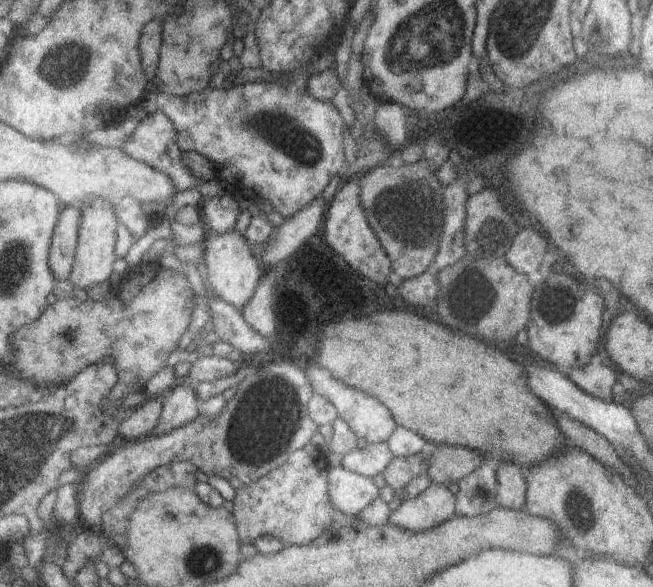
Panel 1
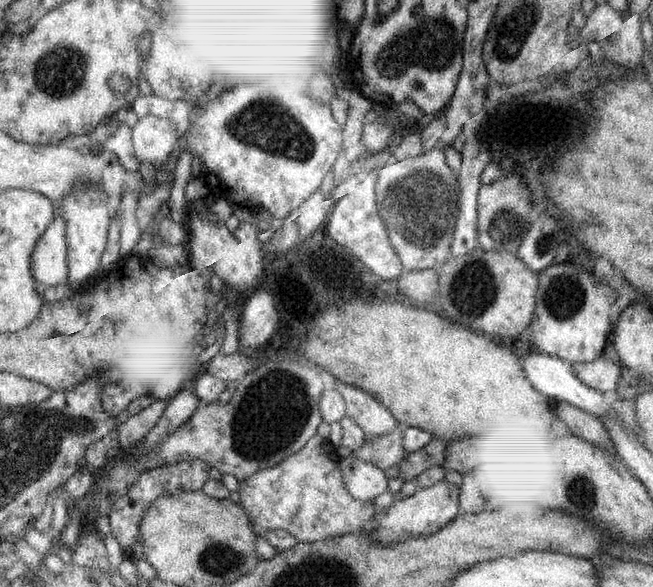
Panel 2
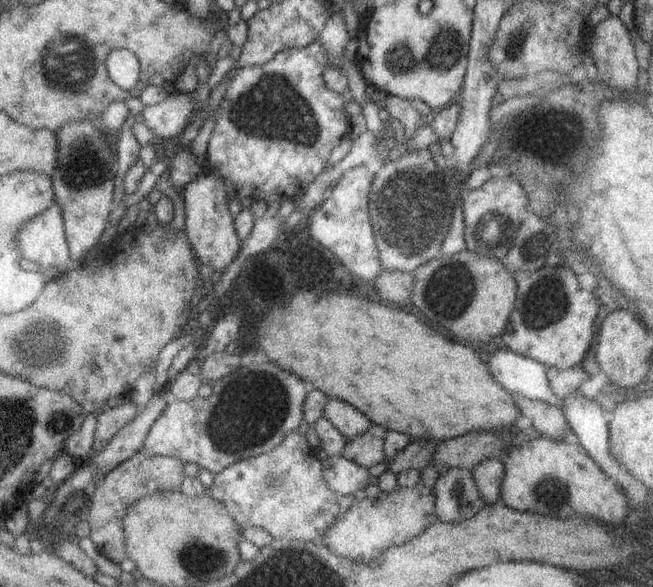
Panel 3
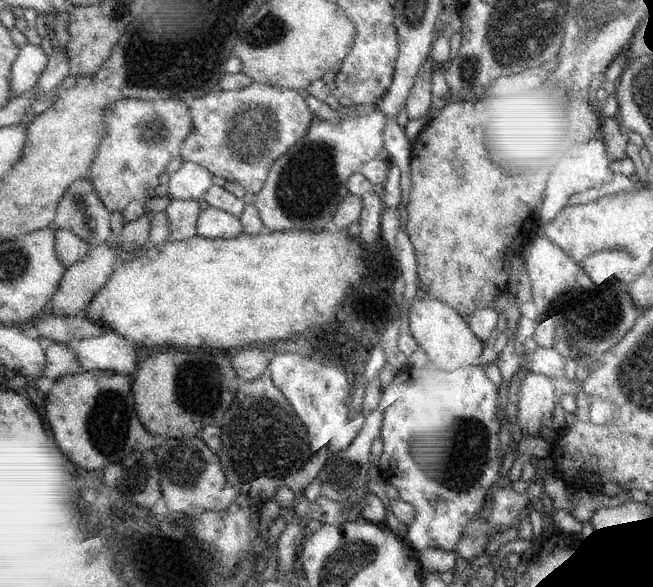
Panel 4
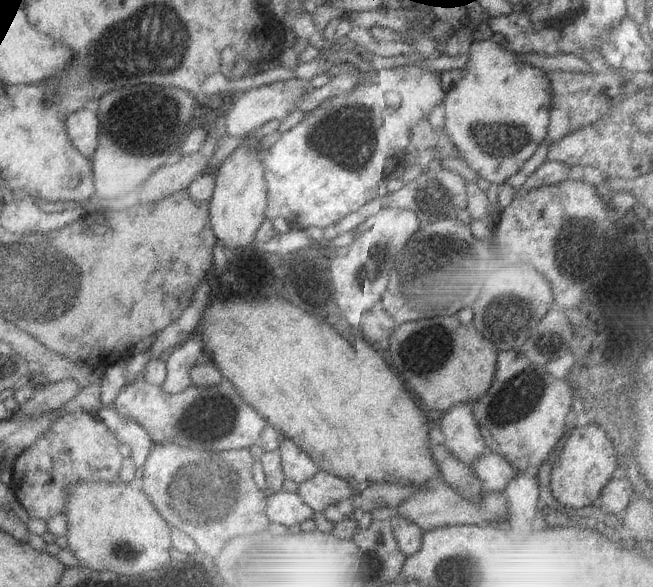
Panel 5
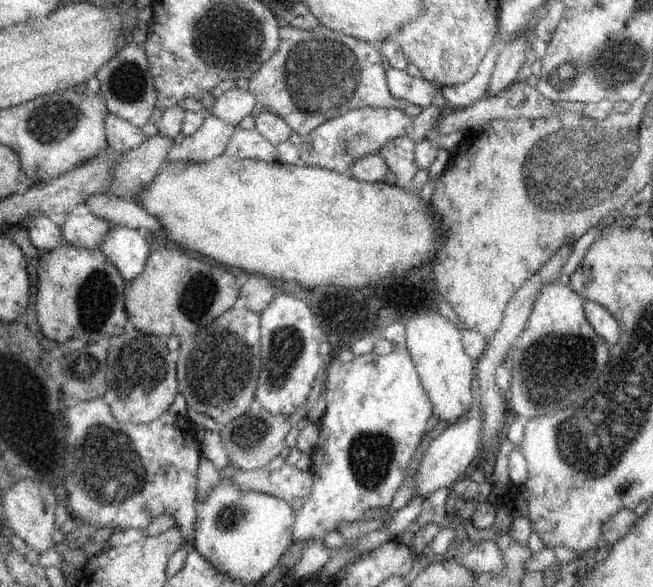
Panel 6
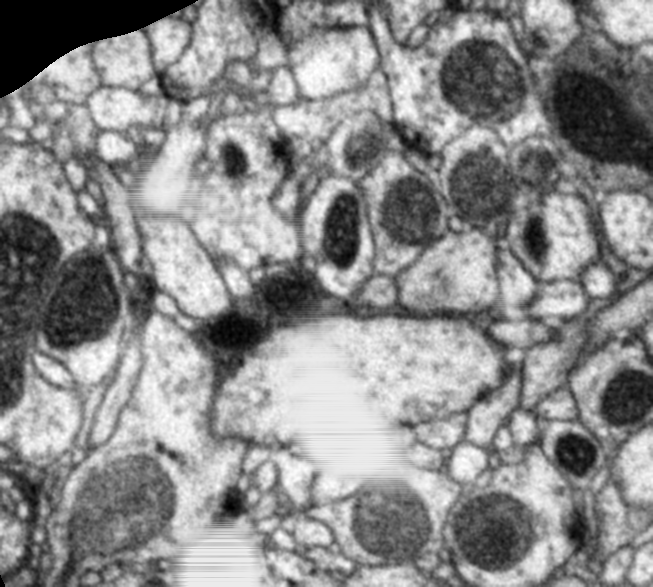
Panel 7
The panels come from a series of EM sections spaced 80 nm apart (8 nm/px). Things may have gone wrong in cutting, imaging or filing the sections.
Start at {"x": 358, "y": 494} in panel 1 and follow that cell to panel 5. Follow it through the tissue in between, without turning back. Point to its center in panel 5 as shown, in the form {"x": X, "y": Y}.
{"x": 286, "y": 508}

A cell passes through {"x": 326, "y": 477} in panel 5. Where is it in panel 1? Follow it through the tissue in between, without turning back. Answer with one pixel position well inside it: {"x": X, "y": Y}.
{"x": 370, "y": 461}

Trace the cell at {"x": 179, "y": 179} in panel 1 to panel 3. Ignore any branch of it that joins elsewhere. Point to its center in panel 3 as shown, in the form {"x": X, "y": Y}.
{"x": 166, "y": 119}

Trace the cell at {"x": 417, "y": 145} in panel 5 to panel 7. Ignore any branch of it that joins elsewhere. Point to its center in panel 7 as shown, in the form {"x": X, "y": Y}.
{"x": 308, "y": 120}

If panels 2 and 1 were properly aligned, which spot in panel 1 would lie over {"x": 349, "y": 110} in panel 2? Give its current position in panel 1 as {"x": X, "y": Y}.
{"x": 357, "y": 106}

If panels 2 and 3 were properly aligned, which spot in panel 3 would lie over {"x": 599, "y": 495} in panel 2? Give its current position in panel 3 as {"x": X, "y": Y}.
{"x": 575, "y": 504}

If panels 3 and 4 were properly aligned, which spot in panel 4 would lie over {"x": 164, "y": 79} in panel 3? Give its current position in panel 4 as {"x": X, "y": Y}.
{"x": 563, "y": 420}

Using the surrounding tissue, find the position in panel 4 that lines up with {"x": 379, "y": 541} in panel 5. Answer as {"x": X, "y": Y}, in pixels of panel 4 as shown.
{"x": 91, "y": 226}

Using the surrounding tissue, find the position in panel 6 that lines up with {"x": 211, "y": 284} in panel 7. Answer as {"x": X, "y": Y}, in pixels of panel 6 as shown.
{"x": 423, "y": 354}

